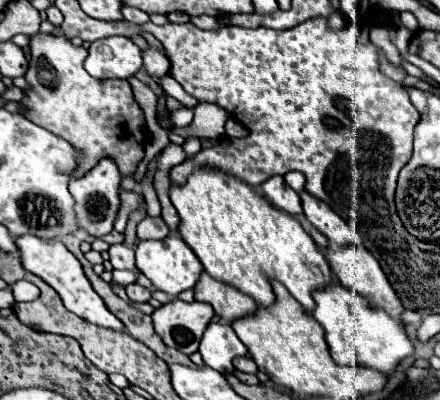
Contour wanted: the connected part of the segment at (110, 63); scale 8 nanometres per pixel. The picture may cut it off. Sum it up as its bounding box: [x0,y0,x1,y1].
[85,37,143,79]

